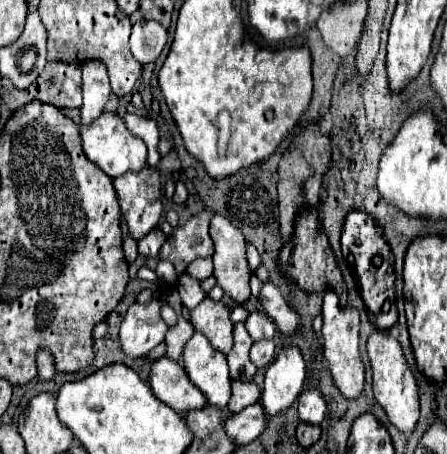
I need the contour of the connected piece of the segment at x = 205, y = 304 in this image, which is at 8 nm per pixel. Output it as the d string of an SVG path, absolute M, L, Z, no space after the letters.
M203 298L195 308L189 310L193 330L201 332L209 338L215 350L229 354L233 346L233 324L229 320L229 308L223 302L213 302L211 298Z

